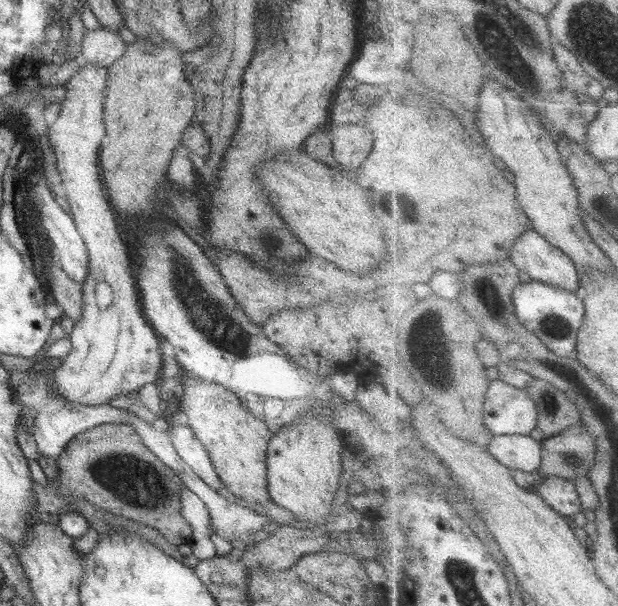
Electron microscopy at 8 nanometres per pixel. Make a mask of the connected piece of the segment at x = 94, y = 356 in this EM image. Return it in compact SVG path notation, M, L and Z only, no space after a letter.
M86 62L78 68L65 82L65 96L61 101L57 120L48 128L48 138L57 157L56 167L63 180L67 201L72 208L73 221L82 240L88 248L89 271L82 289L82 317L74 324L69 334L70 354L64 358L61 366L52 370L51 386L61 397L82 405L106 404L112 397L137 393L146 383L152 383L162 373L162 343L160 335L148 324L143 311L138 305L138 293L132 277L130 255L127 243L122 241L118 231L118 217L107 197L99 166L99 149L105 138L103 124L104 112L103 89L109 82L108 70L92 62Z

